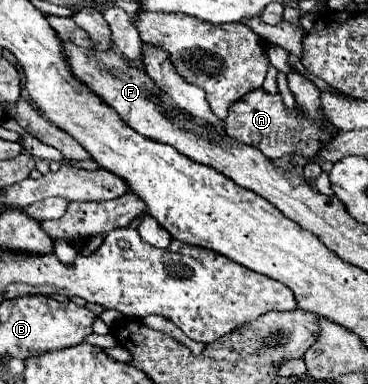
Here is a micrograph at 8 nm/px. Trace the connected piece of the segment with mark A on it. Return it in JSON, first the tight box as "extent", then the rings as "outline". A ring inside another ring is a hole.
{"extent":[225,89,337,159],"outline":[[[265,89],[249,91],[247,95],[243,95],[243,99],[239,99],[239,103],[233,103],[225,127],[227,135],[237,139],[239,143],[257,147],[269,159],[279,159],[293,153],[315,157],[323,143],[327,143],[327,139],[337,133],[335,127],[329,127],[329,131],[321,131],[321,127],[307,121],[299,109],[285,109],[281,95],[269,95]]]}

